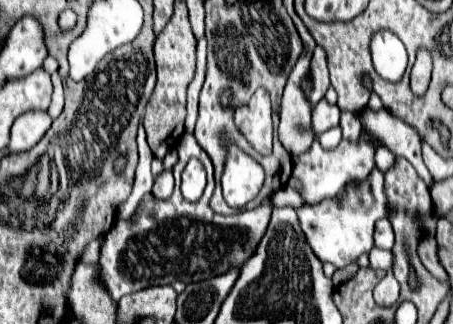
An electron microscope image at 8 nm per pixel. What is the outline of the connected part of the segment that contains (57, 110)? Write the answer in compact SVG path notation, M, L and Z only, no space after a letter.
M57 72L51 74L51 80L53 80L53 96L51 96L51 106L47 112L51 118L57 118L63 110L63 86L61 86L61 78Z

